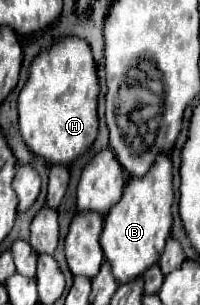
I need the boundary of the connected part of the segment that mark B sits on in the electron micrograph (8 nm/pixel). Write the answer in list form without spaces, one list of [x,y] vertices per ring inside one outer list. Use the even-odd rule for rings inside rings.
[[[157,156],[153,168],[143,178],[127,180],[125,196],[121,196],[121,200],[109,210],[109,216],[105,216],[101,248],[119,284],[139,278],[151,264],[157,264],[165,240],[171,234],[173,224],[171,204],[173,204],[171,160],[167,156]]]

